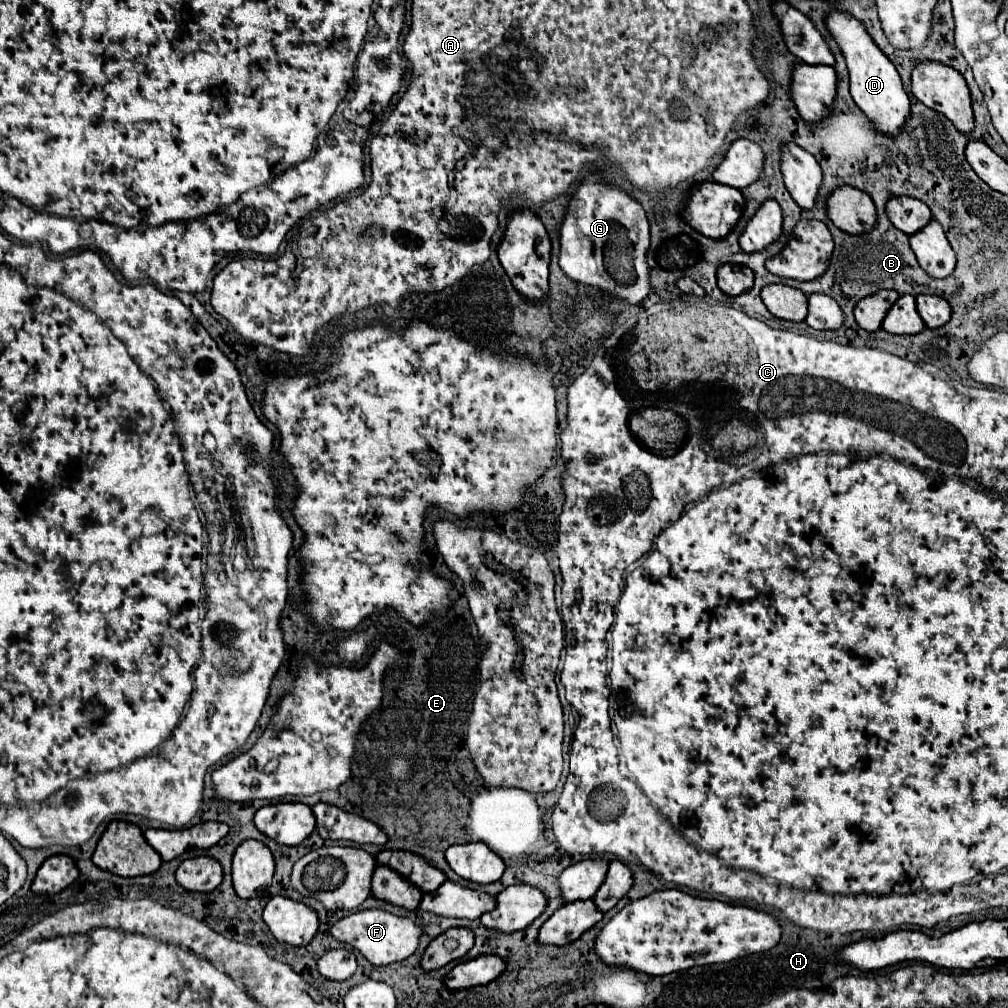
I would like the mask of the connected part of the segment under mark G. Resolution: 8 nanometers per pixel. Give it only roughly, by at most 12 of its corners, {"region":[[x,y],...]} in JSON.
{"region":[[587,176],[561,226],[561,270],[639,306],[649,224]]}

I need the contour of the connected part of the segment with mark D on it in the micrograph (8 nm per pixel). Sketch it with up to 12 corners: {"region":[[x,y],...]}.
{"region":[[831,12],[851,96],[871,126],[895,138],[911,102],[863,24]]}

